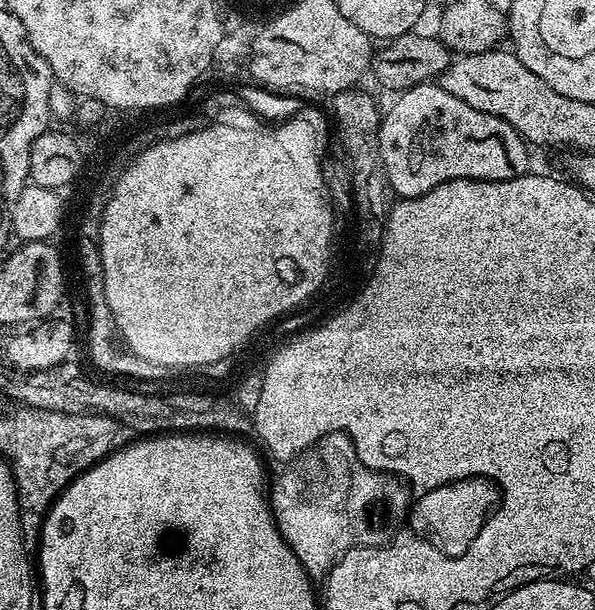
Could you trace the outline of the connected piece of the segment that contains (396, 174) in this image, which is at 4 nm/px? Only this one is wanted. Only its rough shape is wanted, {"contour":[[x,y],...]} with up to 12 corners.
{"contour":[[435,82],[380,120],[400,199],[455,179],[529,174],[504,119]]}

